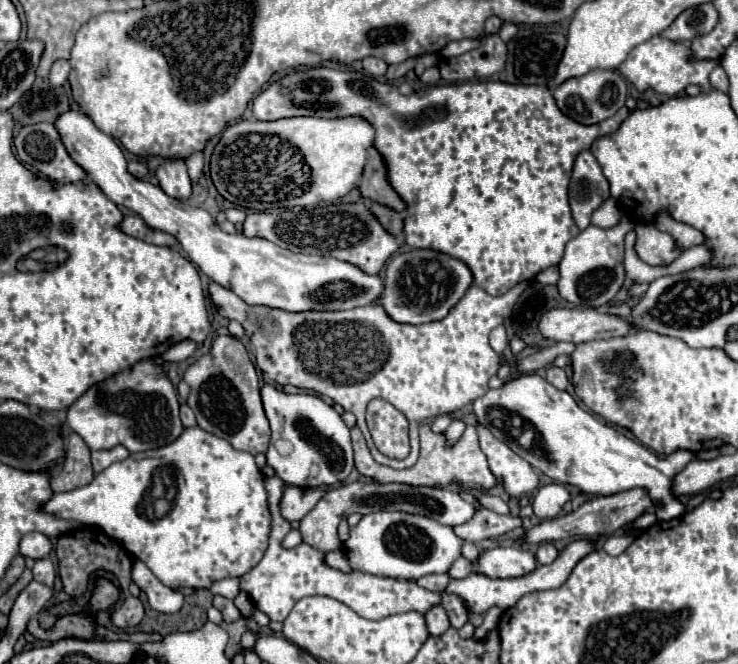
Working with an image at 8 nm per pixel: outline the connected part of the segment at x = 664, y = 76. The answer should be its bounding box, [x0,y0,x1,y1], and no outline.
[619,35,719,95]

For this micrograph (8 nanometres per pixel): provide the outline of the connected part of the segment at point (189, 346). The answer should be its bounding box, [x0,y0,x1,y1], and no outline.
[163,341,195,361]

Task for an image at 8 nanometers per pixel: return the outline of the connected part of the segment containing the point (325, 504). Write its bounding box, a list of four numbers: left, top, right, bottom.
[301,483,475,551]

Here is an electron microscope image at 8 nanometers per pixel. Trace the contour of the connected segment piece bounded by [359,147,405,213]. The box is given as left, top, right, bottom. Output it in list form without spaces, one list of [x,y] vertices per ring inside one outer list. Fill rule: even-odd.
[[[375,147],[369,149],[369,157],[367,157],[367,165],[363,169],[363,175],[361,175],[359,191],[365,199],[381,203],[381,205],[385,205],[397,213],[405,211],[405,203],[401,201],[401,197],[393,191],[393,187],[387,181],[385,163],[383,163],[383,159]]]

